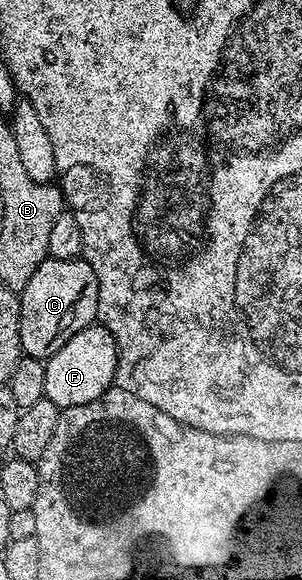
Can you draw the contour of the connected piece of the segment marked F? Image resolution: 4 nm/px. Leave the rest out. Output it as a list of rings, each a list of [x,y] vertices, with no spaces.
[[[94,322],[79,330],[79,334],[67,338],[61,349],[45,361],[44,399],[55,402],[55,406],[60,409],[83,406],[107,391],[114,383],[116,375],[115,338],[101,323]]]

